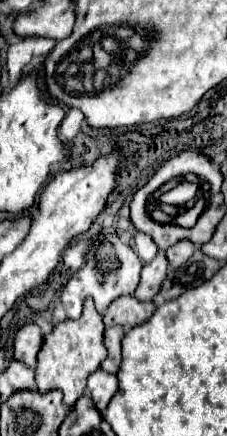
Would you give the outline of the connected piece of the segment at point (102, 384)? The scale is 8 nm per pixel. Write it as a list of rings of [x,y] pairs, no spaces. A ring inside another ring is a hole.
[[[95,370],[95,374],[91,374],[91,378],[89,378],[87,388],[89,388],[89,394],[91,394],[95,406],[103,414],[107,404],[109,404],[109,400],[117,392],[117,376],[109,374],[105,370]]]

